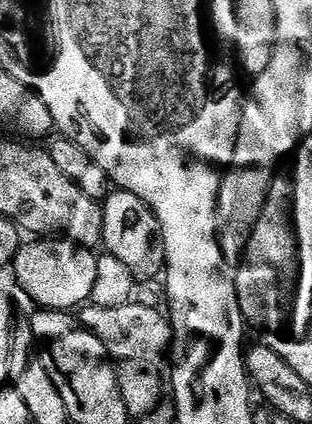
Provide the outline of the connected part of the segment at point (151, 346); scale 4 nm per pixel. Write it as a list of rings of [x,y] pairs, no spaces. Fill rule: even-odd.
[[[133,301],[126,305],[117,305],[115,309],[102,309],[85,305],[79,308],[80,323],[102,345],[106,345],[109,356],[116,361],[150,361],[159,364],[160,358],[172,350],[172,320],[163,310],[147,307],[144,303]]]

